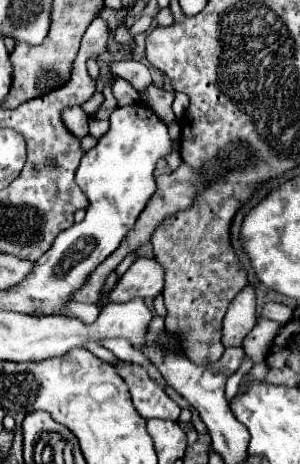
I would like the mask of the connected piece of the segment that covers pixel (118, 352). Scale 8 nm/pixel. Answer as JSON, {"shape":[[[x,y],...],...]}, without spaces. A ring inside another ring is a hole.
{"shape":[[[107,339],[107,341],[101,341],[101,345],[105,347],[105,349],[109,349],[117,359],[123,359],[123,361],[133,361],[133,363],[139,363],[139,365],[143,365],[143,367],[147,367],[149,371],[151,371],[151,377],[155,377],[163,387],[165,387],[165,383],[163,383],[163,377],[159,375],[159,371],[147,361],[147,357],[145,355],[141,355],[141,351],[139,349],[133,349],[131,347],[131,343],[127,341],[127,339]]]}

